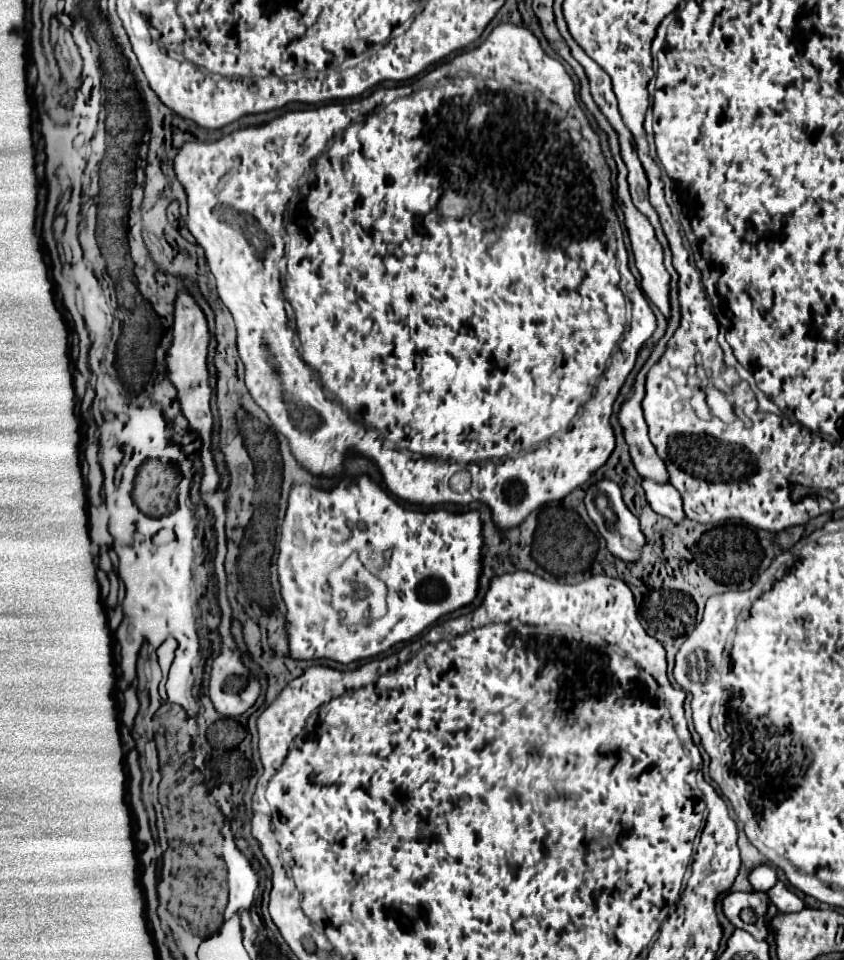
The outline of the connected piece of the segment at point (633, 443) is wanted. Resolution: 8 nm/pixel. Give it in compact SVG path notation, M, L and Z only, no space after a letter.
M645 361L641 371L635 375L633 395L621 405L617 419L619 419L619 425L623 427L623 435L625 435L625 441L629 445L631 461L633 461L637 473L641 477L651 477L653 481L669 481L667 469L665 469L661 457L657 455L655 447L649 441L647 423L645 423L643 411L641 411L643 381L645 381L645 375L651 369L651 365L655 365L655 363Z

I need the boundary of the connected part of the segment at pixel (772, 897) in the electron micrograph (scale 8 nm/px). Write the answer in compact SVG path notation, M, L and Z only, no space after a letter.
M777 881L769 891L767 891L769 901L781 911L781 913L791 913L791 911L801 911L803 909L803 901L791 893L783 881Z

